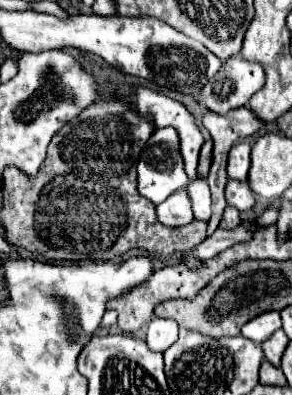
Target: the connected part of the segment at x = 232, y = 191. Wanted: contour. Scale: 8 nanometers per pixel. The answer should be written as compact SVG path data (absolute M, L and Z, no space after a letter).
M229 179L225 187L225 197L227 197L227 203L239 211L249 211L257 203L257 197L251 191L249 183L235 181L235 179Z

